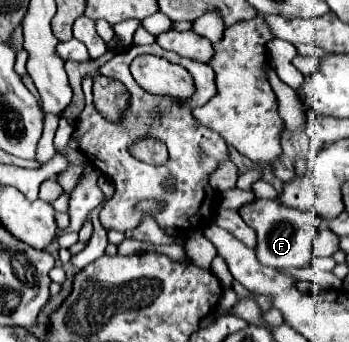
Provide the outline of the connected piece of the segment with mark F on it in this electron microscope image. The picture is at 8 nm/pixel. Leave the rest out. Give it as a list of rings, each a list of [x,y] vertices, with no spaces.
[[[257,199],[239,209],[245,223],[257,233],[257,259],[273,269],[307,267],[313,261],[313,239],[321,225],[317,213],[305,213],[299,209],[285,209],[277,199]]]

